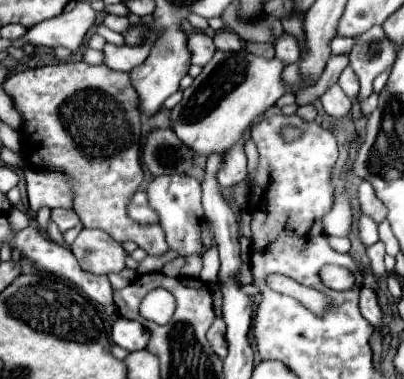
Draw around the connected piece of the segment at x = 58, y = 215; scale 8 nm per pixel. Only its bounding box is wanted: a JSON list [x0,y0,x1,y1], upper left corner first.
[51,209,79,233]

